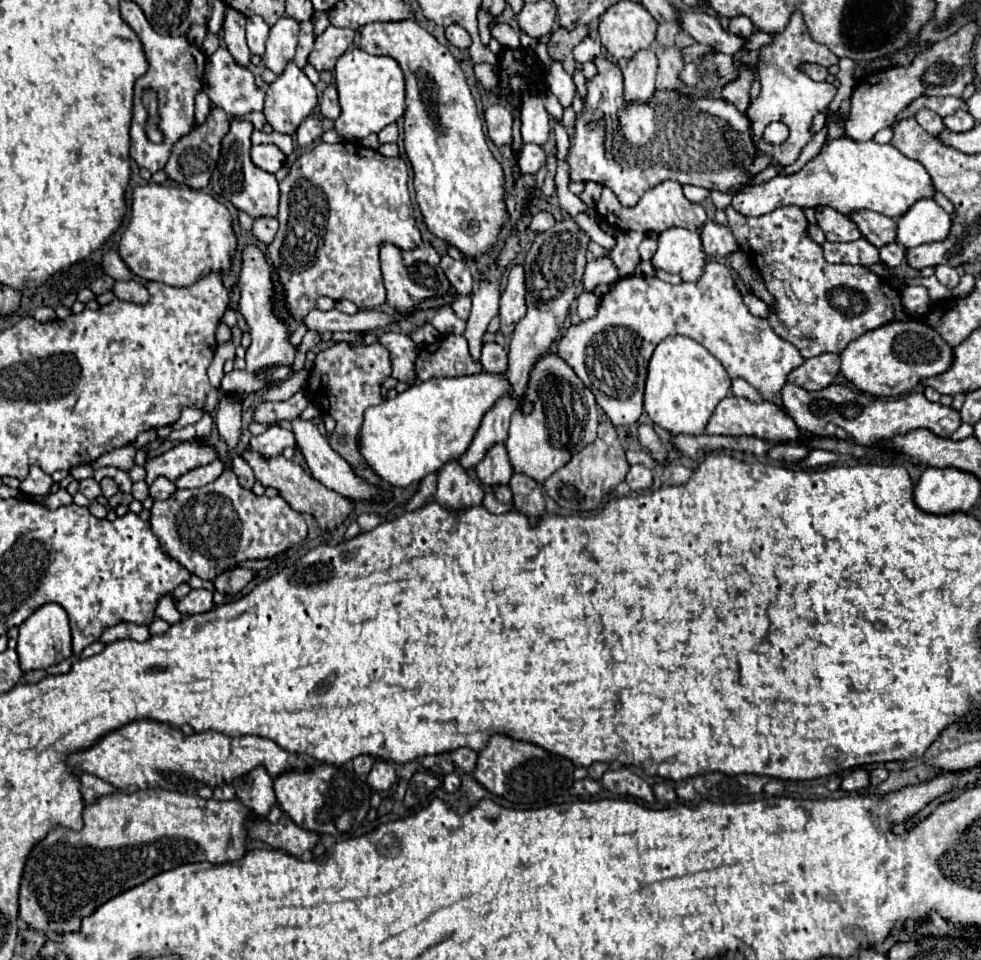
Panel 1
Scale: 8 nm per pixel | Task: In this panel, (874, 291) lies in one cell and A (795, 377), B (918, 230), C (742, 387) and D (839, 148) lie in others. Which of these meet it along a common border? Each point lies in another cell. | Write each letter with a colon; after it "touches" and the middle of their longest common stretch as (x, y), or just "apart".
A: touches (821, 354)
B: apart
C: apart
D: touches (765, 213)

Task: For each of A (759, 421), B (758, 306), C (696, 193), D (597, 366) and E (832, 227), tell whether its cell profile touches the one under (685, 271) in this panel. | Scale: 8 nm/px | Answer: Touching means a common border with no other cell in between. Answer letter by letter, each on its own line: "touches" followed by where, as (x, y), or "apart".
A: apart
B: apart
C: apart
D: touches (700, 274)
E: apart

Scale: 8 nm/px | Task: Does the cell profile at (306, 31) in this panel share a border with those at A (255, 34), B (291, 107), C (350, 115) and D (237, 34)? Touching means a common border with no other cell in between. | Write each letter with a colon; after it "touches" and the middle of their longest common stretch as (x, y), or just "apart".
A: apart
B: touches (297, 65)
C: apart
D: apart

